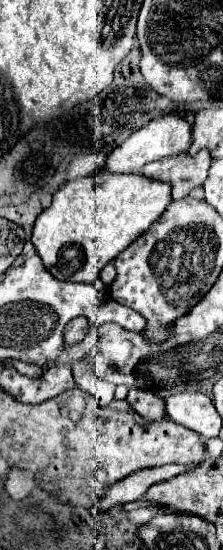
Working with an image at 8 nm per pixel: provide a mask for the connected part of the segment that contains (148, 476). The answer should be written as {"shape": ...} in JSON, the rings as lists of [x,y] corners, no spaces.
{"shape":[[[167,465],[167,467],[157,467],[157,469],[143,469],[143,471],[137,471],[135,475],[127,477],[127,479],[121,479],[119,483],[115,483],[103,499],[99,499],[93,507],[91,507],[91,515],[93,517],[99,517],[101,513],[105,513],[107,509],[111,509],[113,505],[119,505],[119,503],[127,503],[127,501],[137,501],[149,485],[157,483],[157,481],[163,481],[163,479],[171,479],[173,475],[179,475],[187,471],[185,467],[177,467],[177,465]]]}

